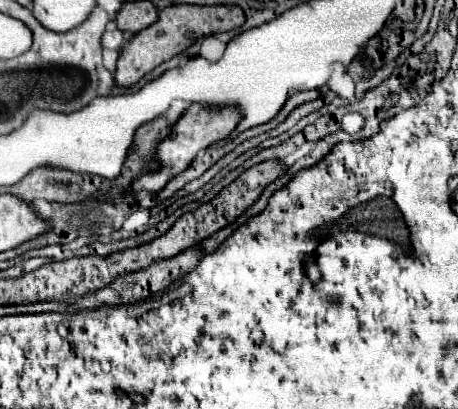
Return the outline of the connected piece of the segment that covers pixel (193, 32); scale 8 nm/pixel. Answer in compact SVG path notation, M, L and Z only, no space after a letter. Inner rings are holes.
M170 5L158 13L158 21L146 27L144 31L136 33L130 43L126 43L120 51L114 81L118 87L132 87L138 83L148 71L158 67L160 63L172 59L174 55L186 51L198 37L204 37L208 33L220 33L240 27L246 21L240 7L200 7L200 5Z

